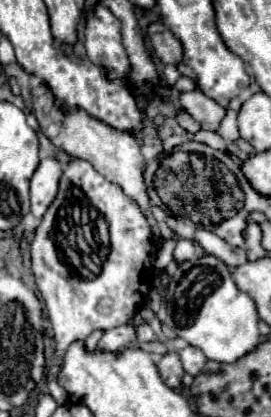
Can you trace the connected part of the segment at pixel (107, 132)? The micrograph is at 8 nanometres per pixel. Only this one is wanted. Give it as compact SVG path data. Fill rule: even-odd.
M40 83L32 89L32 107L34 107L34 115L42 127L42 133L60 149L64 149L70 157L76 159L84 159L88 161L102 177L106 177L110 183L116 183L124 189L126 195L130 195L140 209L146 213L152 231L156 237L160 237L158 225L150 213L150 201L146 195L146 185L142 179L142 171L144 171L144 159L140 153L140 147L136 143L136 139L130 133L118 131L94 117L90 117L84 109L78 107L68 107L68 105L58 105L56 97L52 95L52 91L48 89L48 85Z

